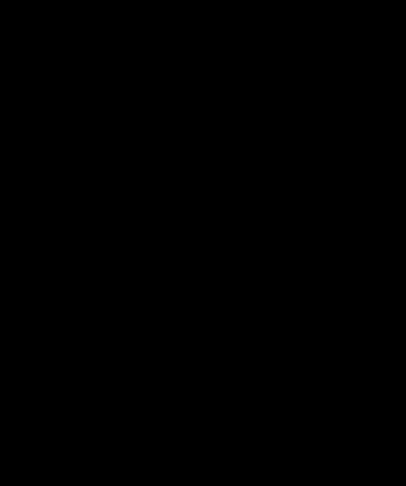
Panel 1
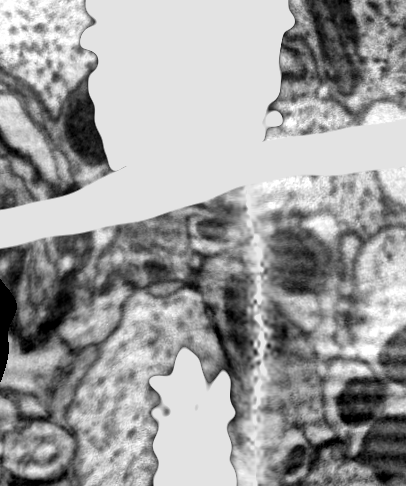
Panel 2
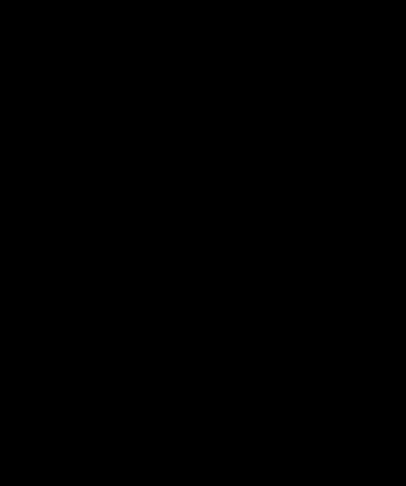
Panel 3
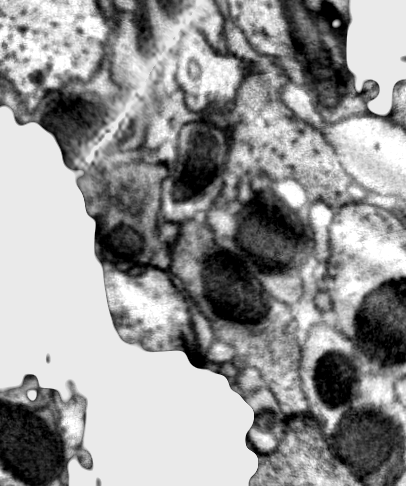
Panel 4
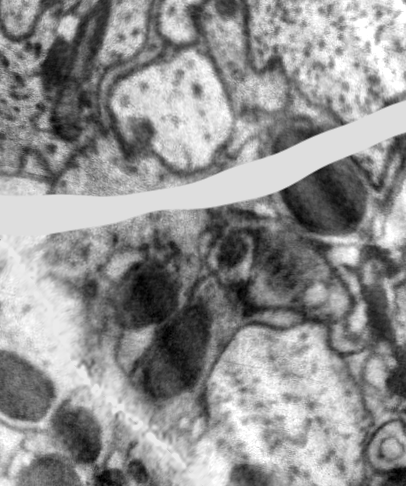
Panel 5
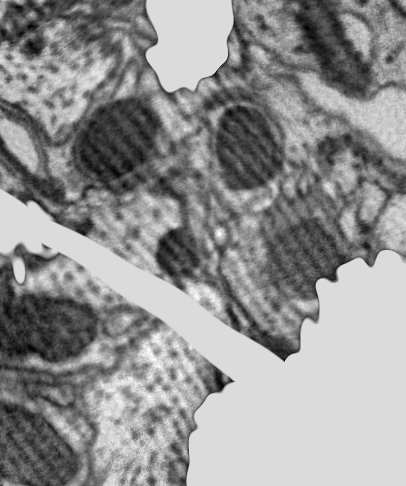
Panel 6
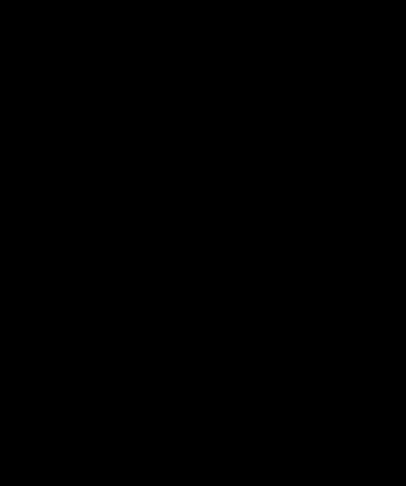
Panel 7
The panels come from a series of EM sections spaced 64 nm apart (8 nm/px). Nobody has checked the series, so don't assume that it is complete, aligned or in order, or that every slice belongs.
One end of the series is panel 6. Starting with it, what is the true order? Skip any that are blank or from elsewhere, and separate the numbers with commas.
6, 4, 2, 5

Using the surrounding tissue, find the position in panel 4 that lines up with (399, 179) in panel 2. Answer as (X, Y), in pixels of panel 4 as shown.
(365, 165)

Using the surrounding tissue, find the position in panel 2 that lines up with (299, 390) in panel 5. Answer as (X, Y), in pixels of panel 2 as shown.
(141, 363)

